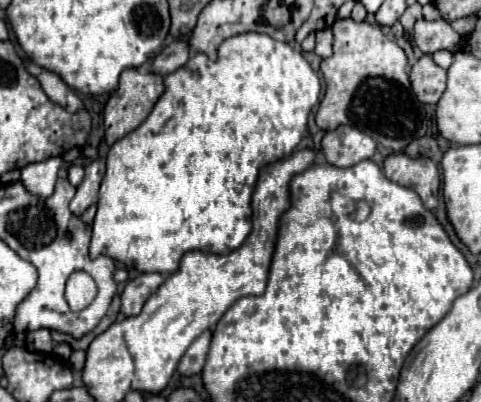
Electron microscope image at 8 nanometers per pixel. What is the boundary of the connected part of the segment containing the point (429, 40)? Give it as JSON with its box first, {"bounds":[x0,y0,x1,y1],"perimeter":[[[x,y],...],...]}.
{"bounds":[414,18,460,54],"perimeter":[[[420,18],[414,22],[414,44],[424,54],[434,54],[440,48],[448,48],[454,52],[458,40],[460,40],[460,34],[444,18],[438,18],[438,20]]]}

